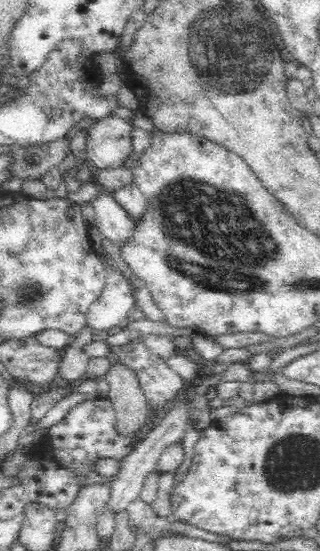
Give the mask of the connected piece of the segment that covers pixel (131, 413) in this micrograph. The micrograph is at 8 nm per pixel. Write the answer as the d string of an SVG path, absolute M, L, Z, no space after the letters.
M120 360L111 362L105 374L108 383L106 397L116 409L117 424L121 433L132 435L146 426L147 405L136 372Z

